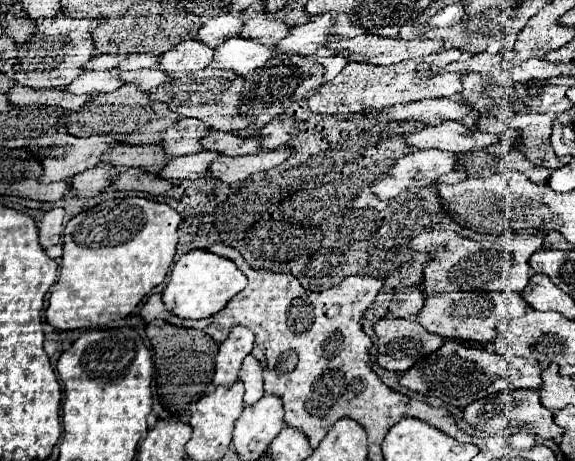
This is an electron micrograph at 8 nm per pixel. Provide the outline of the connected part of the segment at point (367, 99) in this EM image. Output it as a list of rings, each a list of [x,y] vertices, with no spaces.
[[[445,49],[429,57],[409,59],[391,67],[371,67],[363,63],[349,63],[345,69],[315,89],[307,99],[307,107],[313,113],[337,115],[337,113],[371,113],[377,105],[387,103],[411,103],[409,99],[433,99],[433,97],[453,97],[461,91],[463,73],[447,73],[445,67],[459,59],[459,49]]]

